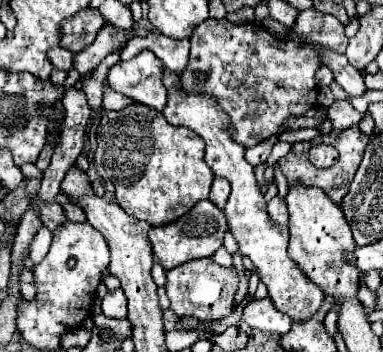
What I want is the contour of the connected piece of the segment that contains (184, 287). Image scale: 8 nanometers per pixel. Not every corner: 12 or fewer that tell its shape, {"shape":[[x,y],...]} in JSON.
{"shape":[[211,258],[165,272],[177,316],[225,318],[239,284]]}

